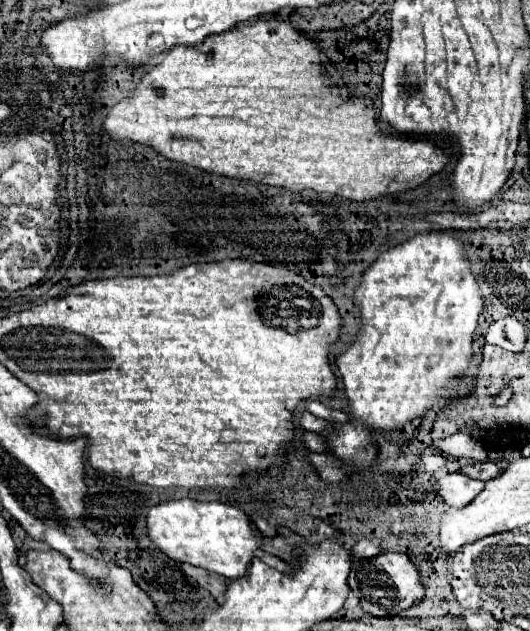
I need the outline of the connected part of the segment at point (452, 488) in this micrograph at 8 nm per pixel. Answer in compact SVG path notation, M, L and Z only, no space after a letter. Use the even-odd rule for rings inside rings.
M448 473L438 479L438 493L450 507L464 507L484 489L482 479L472 479L464 473Z

